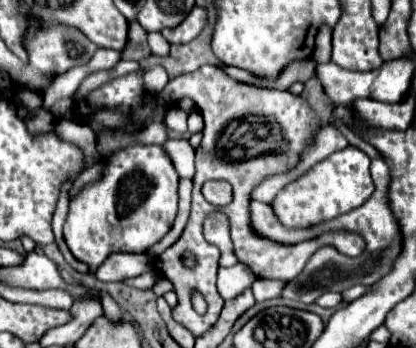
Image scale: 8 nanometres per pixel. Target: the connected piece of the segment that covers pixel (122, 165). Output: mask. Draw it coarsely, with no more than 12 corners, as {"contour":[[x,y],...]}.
{"contour":[[162,145],[106,157],[72,199],[70,253],[94,275],[172,227],[178,173]]}

